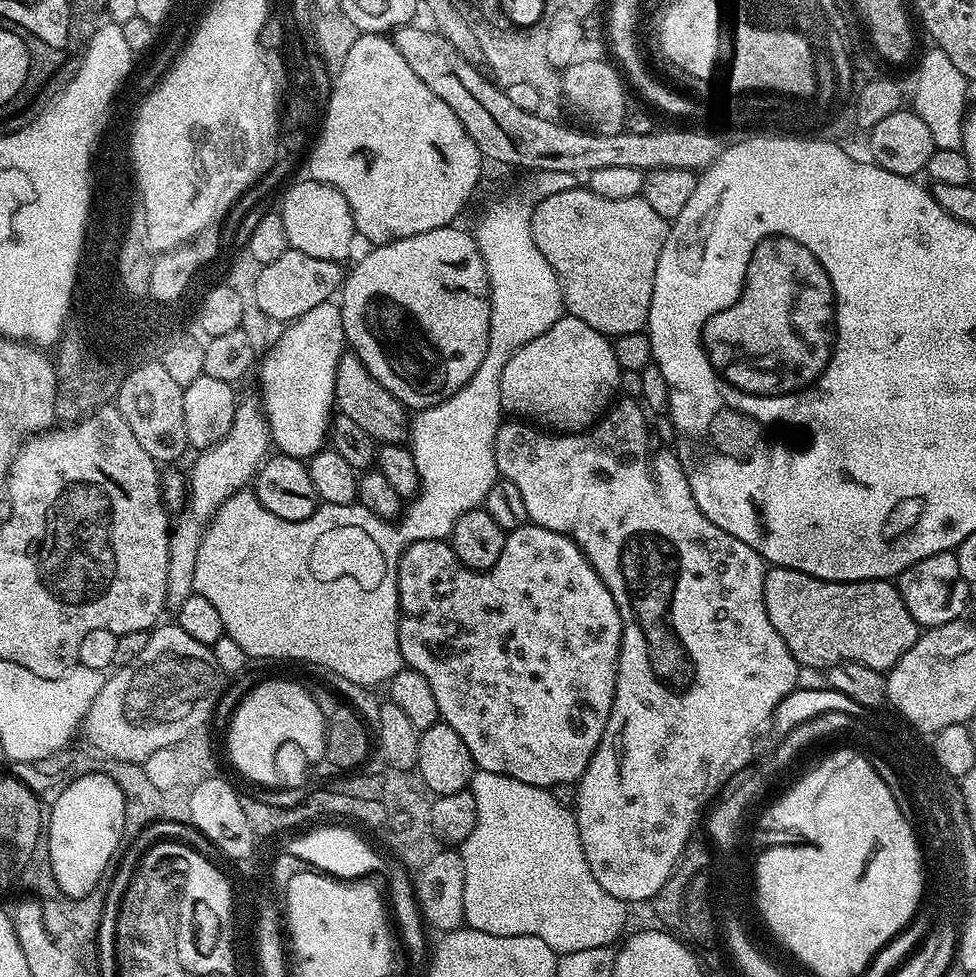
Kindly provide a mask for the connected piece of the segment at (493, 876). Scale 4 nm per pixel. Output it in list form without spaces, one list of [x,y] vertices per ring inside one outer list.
[[[479,770],[472,773],[470,791],[474,802],[478,802],[478,822],[459,849],[460,863],[464,866],[464,924],[467,927],[495,936],[533,936],[546,942],[557,954],[612,946],[625,935],[629,905],[606,894],[594,874],[590,874],[586,854],[582,854],[576,814],[569,805],[567,808],[547,788],[518,782],[518,778],[506,774]]]

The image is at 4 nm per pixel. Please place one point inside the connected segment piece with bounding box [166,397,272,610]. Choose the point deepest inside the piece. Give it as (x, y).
(220, 471)

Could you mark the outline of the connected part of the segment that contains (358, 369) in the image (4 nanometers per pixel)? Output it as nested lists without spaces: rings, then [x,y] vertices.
[[[351,350],[345,351],[344,357],[338,362],[338,374],[336,375],[336,402],[335,407],[339,415],[350,418],[371,440],[380,444],[399,444],[407,441],[410,436],[410,412],[405,408],[370,370],[362,364],[362,358],[358,358]]]

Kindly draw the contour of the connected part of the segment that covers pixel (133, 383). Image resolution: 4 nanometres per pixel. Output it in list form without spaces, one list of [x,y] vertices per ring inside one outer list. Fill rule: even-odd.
[[[137,363],[121,382],[114,399],[114,406],[126,418],[126,426],[138,438],[142,450],[150,454],[158,462],[176,460],[190,445],[186,438],[186,406],[184,405],[184,389],[170,378],[163,363]]]

